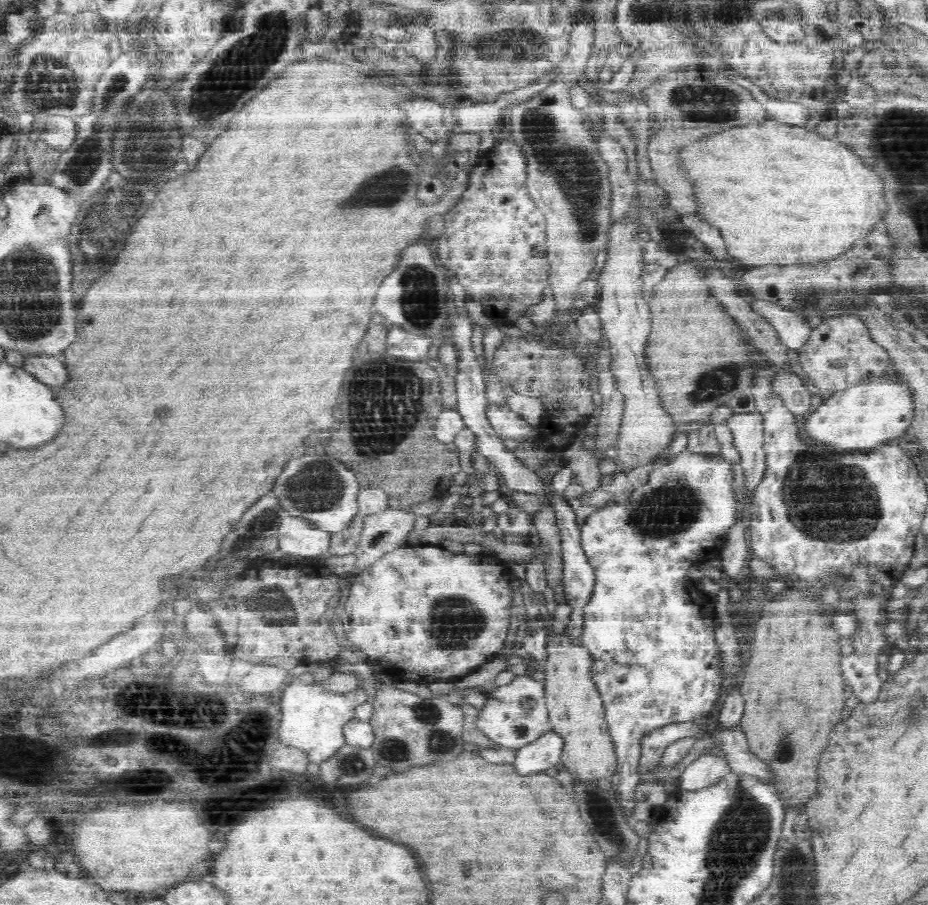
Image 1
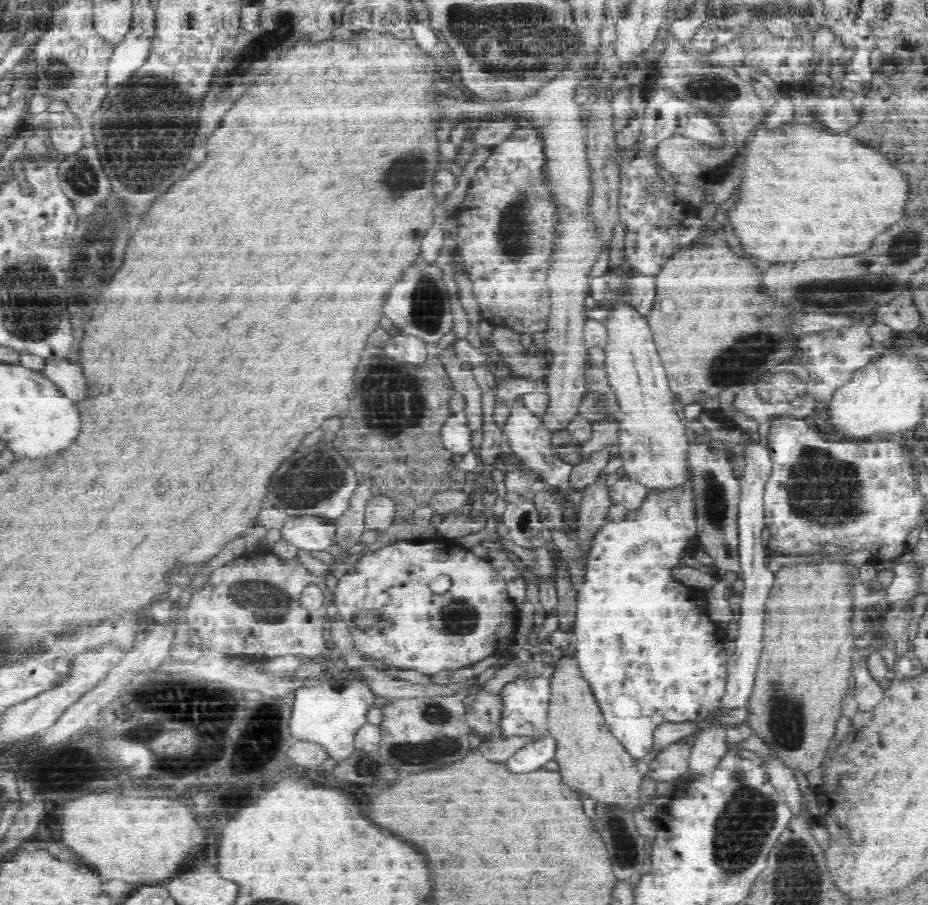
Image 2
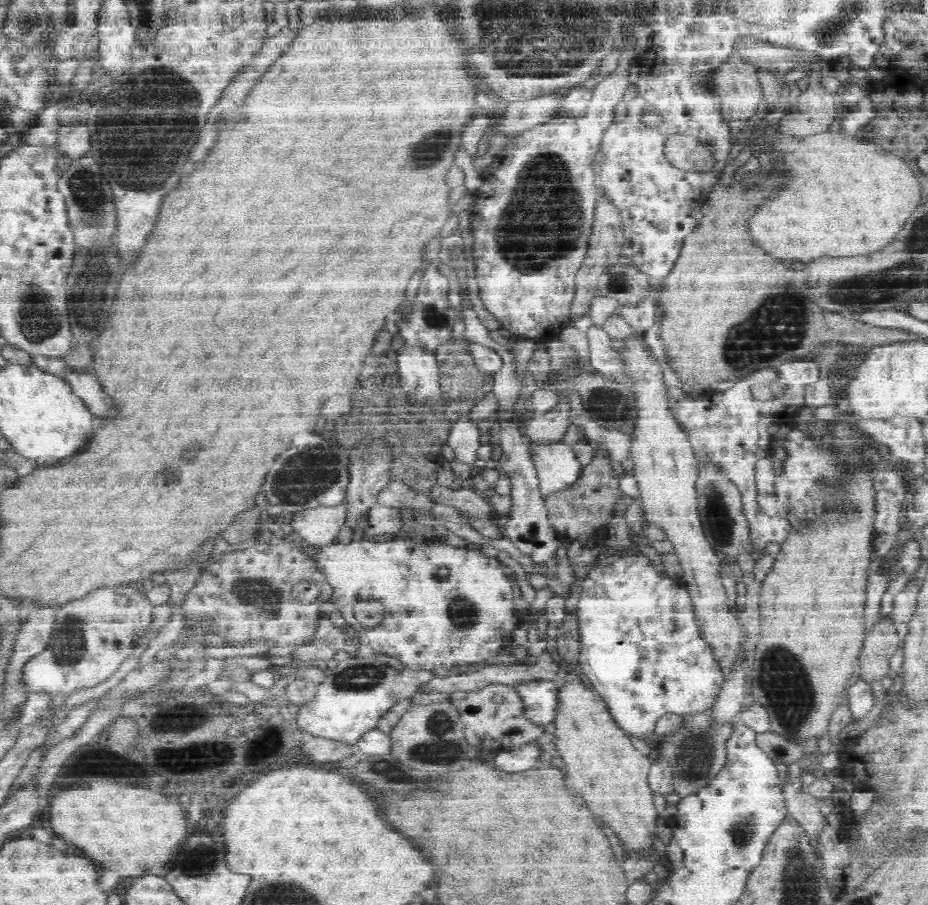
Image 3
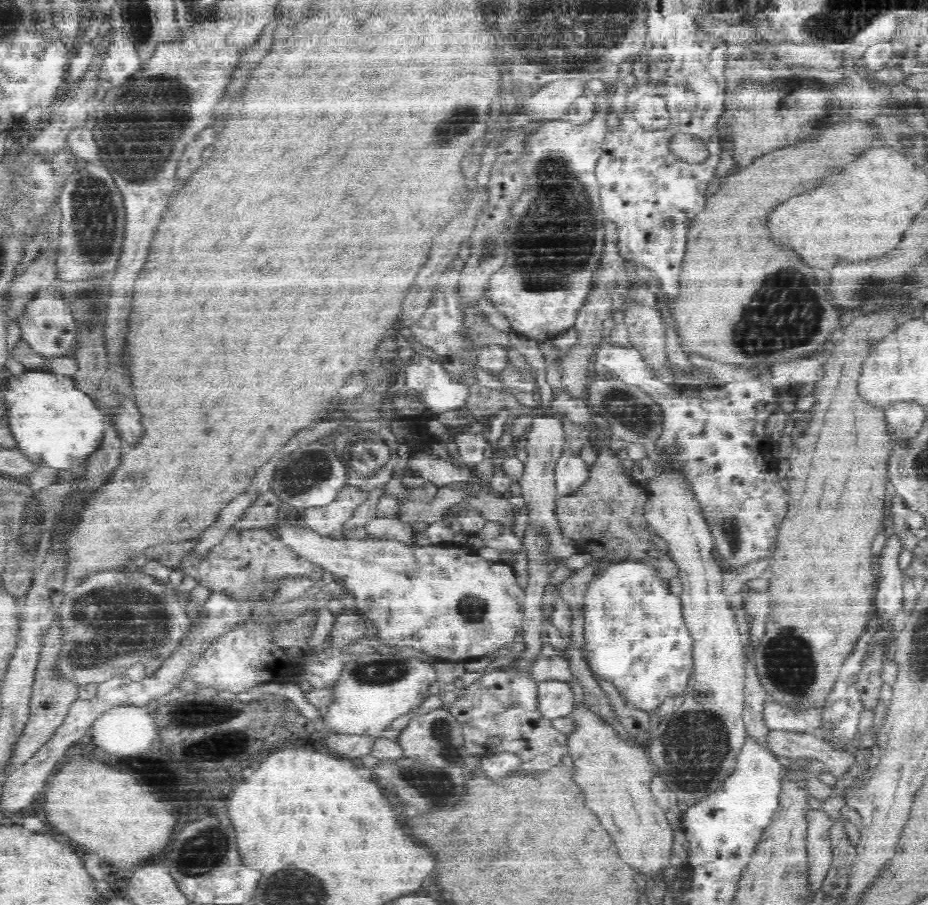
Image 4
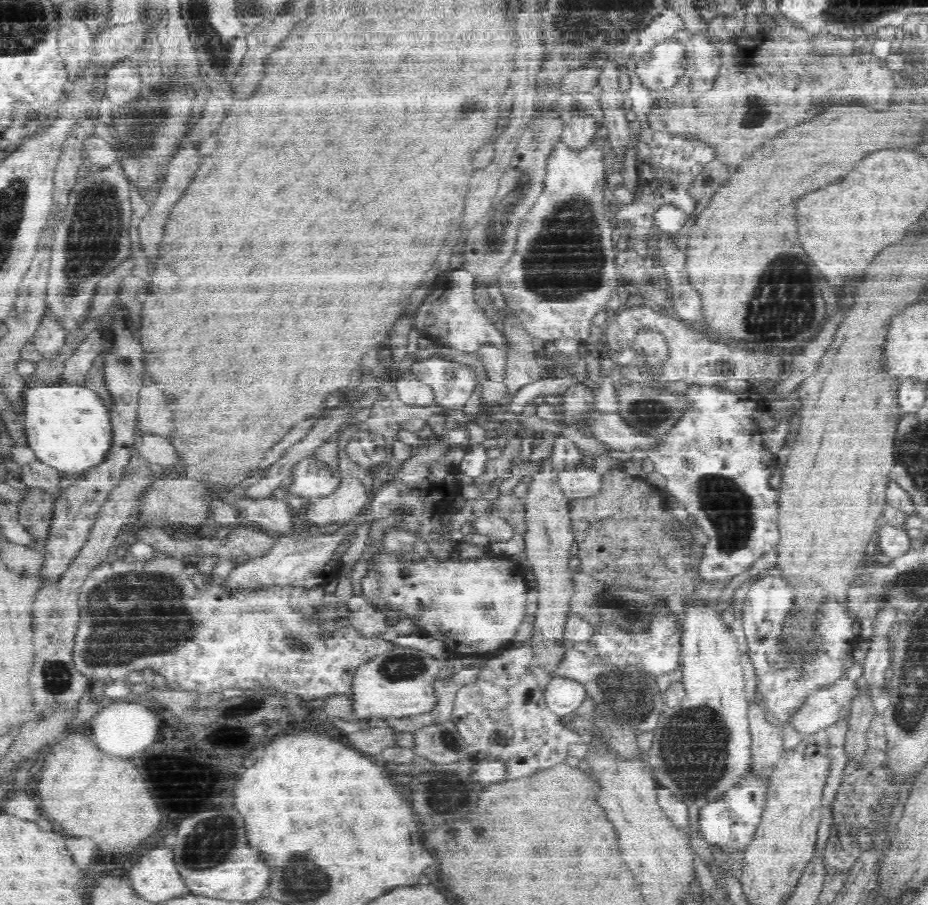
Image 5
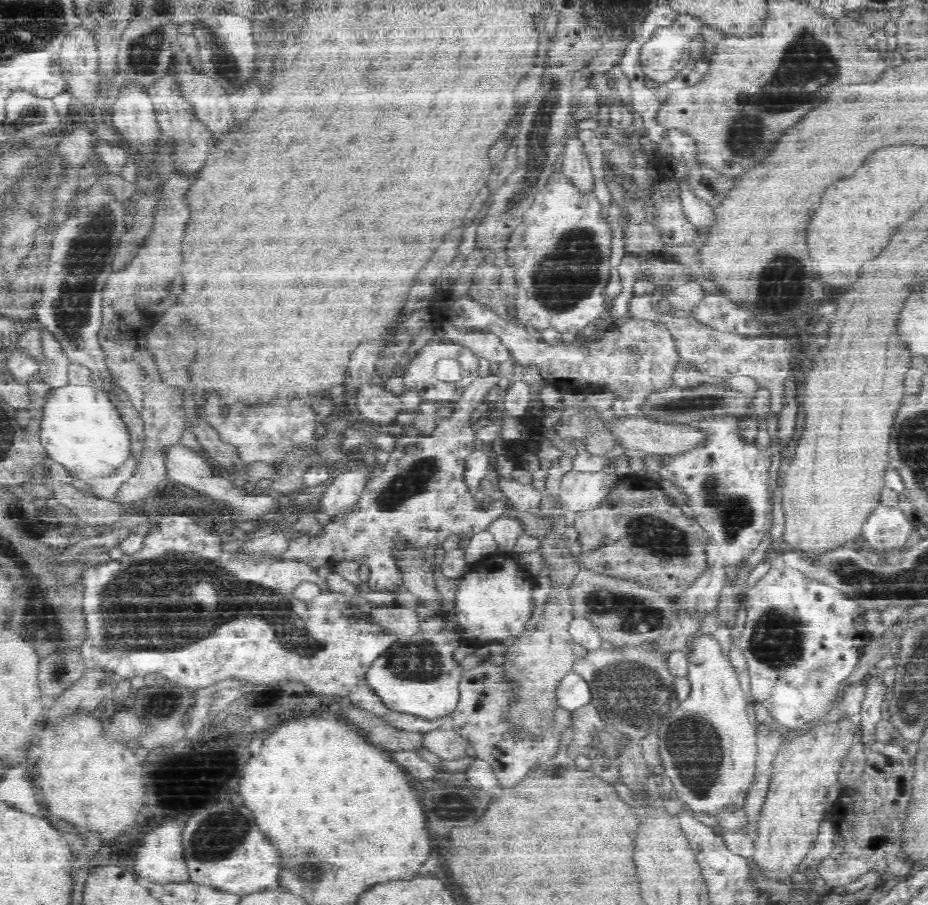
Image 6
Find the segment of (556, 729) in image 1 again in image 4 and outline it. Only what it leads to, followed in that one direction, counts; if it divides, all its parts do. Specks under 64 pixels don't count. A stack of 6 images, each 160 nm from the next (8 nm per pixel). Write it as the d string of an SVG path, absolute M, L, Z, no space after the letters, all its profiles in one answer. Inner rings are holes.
M586 706L574 710L573 716L578 727L569 735L569 754L575 763L576 782L584 786L588 808L594 810L602 822L602 826L612 834L614 846L620 854L620 858L630 864L638 874L650 876L658 880L658 874L664 872L664 868L672 866L672 844L674 844L674 828L666 817L664 809L661 809L656 800L652 798L651 782L657 776L657 768L650 762L650 757L644 746L632 742L624 742L618 739L616 731L602 723L596 715L592 715Z

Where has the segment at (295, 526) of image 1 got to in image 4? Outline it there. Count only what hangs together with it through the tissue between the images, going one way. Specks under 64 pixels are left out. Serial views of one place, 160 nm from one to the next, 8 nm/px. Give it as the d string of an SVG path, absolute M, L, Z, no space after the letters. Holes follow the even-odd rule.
M347 484L331 504L303 510L304 518L301 523L320 534L329 536L340 530L342 525L354 516L358 507L368 500L369 494L370 492L364 491L360 486Z

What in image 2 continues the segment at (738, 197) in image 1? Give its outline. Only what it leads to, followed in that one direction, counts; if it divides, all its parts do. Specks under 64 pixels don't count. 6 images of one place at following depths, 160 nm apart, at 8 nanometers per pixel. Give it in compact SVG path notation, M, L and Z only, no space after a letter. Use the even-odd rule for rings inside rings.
M804 123L800 124L786 124L772 130L772 134L766 129L760 130L756 134L756 138L752 140L750 144L750 150L748 150L748 160L746 160L748 168L746 168L746 176L744 176L744 196L740 200L740 204L730 212L730 218L734 222L734 228L736 228L736 234L742 238L742 244L744 248L752 254L752 256L758 256L758 258L764 258L764 260L770 260L770 262L796 262L796 260L808 260L808 258L834 258L834 256L850 256L850 254L860 254L864 250L868 250L872 246L872 240L876 236L880 236L882 232L888 230L888 226L892 226L894 222L898 222L902 216L904 216L904 208L906 208L906 202L910 198L910 184L908 180L904 180L904 172L902 167L900 170L896 168L896 164L891 162L891 159L884 156L882 152L878 152L876 148L868 146L868 144L862 144L858 138L854 138L852 135L846 133L836 133L833 131L825 131L812 129L806 126Z

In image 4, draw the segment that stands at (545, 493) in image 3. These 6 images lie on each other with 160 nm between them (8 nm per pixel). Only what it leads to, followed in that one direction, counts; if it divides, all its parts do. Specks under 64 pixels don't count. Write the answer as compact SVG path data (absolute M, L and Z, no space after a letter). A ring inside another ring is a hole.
M565 449L555 470L556 485L560 497L576 494L591 480L591 468L576 453Z

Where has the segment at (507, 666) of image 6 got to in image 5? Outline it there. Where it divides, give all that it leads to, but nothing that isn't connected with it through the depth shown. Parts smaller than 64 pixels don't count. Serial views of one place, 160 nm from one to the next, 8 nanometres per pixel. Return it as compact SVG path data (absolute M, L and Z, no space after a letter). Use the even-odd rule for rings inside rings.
M547 461L533 476L529 491L524 498L526 502L527 533L525 537L528 568L533 570L539 590L539 607L535 613L532 636L528 645L532 651L534 666L542 668L550 676L555 676L555 670L569 650L562 639L566 638L566 623L571 612L571 602L577 591L575 574L578 571L570 569L570 548L575 541L571 527L571 502L563 496L557 485L557 474L550 469Z

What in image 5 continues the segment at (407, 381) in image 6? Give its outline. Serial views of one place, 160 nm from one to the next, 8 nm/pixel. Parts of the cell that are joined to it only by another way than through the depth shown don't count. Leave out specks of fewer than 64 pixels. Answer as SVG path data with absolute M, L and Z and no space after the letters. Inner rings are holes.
M440 356L413 363L410 372L432 389L434 404L449 409L463 409L480 380L473 365Z

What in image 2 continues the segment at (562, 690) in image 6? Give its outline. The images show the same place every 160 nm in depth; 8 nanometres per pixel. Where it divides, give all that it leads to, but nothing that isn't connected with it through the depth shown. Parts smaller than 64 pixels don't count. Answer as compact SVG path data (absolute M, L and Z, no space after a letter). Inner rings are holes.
M542 676L516 679L502 690L505 709L502 717L504 736L532 736L548 733L551 681Z

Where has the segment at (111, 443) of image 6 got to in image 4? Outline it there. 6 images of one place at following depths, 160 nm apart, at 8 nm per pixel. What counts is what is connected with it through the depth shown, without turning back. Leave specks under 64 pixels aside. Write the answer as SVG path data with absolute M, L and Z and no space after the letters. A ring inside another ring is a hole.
M28 370L9 380L7 392L9 412L9 428L19 444L19 450L32 462L41 466L56 468L60 472L72 471L70 468L84 468L90 456L100 448L106 428L104 408L96 406L98 402L90 394L86 394L71 376L57 373L45 373L42 370Z

